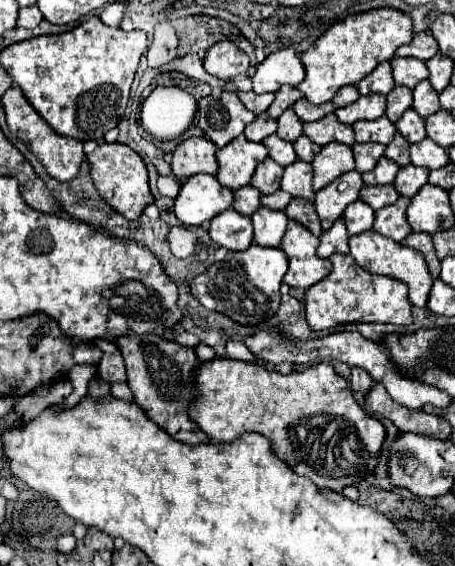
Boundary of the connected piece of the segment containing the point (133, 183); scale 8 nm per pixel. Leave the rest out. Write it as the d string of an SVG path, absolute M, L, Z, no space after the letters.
M105 142L89 154L89 164L91 164L91 178L95 182L99 196L127 220L137 220L145 210L145 206L153 204L153 194L149 190L147 180L147 166L141 160L141 156L129 146L119 142L113 144Z

